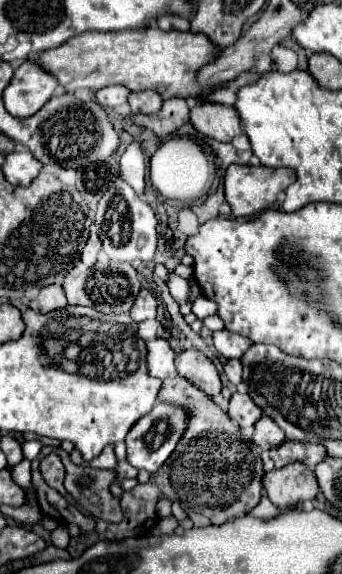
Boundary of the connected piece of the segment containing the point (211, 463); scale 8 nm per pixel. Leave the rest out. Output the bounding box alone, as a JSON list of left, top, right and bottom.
[67,339,261,557]

